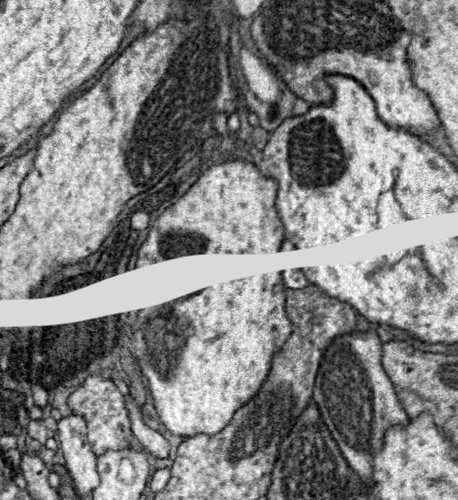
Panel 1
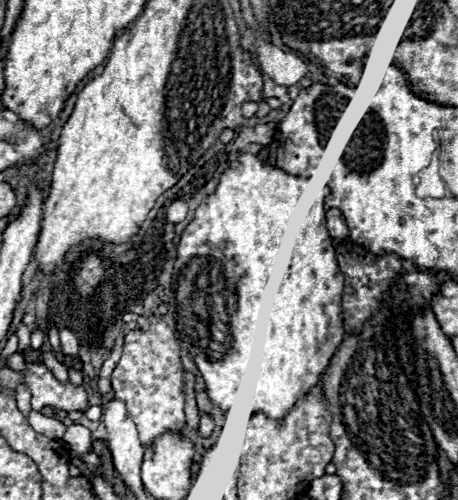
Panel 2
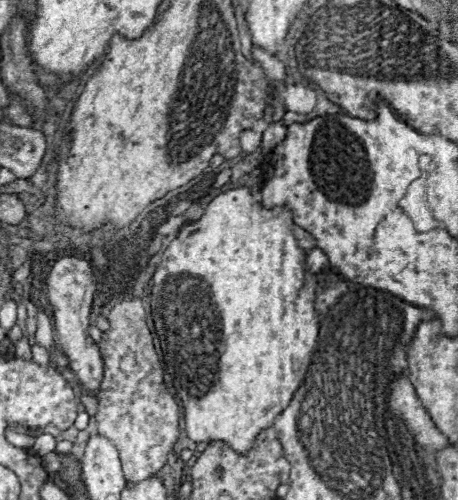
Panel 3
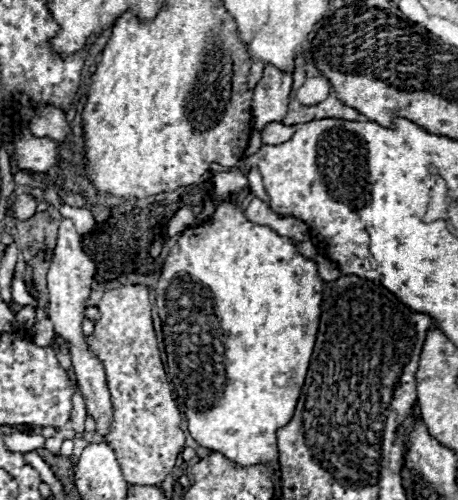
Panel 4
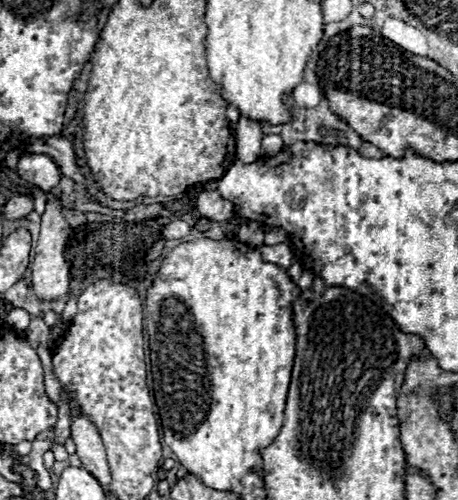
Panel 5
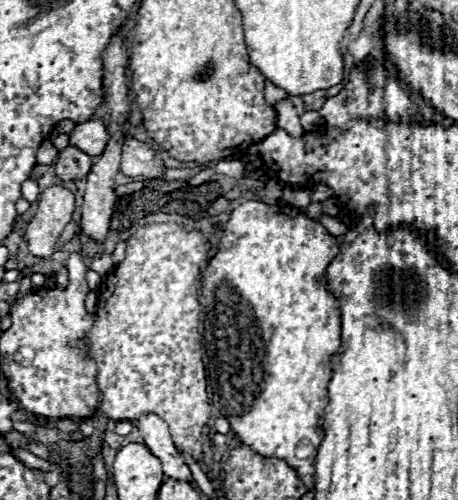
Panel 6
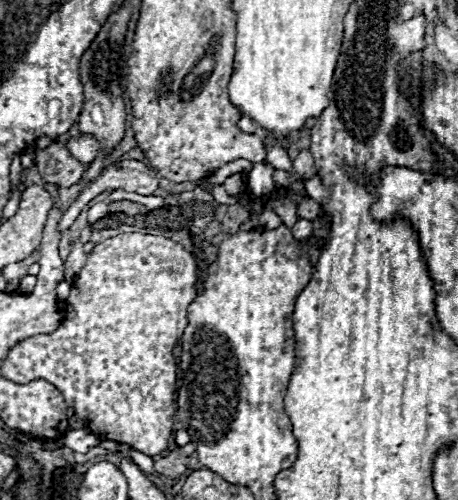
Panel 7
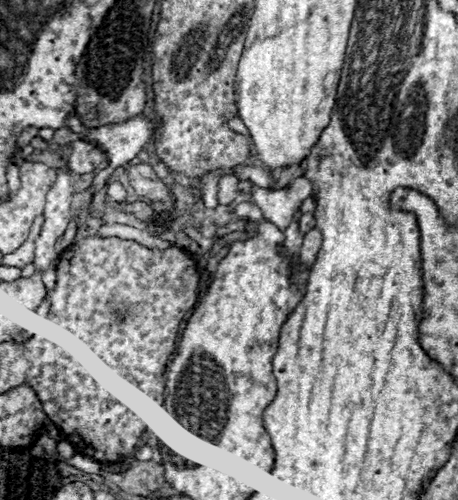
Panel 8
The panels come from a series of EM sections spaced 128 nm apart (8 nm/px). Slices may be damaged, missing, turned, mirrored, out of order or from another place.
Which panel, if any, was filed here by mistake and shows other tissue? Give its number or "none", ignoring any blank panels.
none

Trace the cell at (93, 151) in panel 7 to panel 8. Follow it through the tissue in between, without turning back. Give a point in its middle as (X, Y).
(122, 142)

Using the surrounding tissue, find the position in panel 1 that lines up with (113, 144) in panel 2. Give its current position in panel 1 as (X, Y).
(91, 148)

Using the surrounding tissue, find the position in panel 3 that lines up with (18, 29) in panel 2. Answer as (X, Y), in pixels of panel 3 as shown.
(14, 38)

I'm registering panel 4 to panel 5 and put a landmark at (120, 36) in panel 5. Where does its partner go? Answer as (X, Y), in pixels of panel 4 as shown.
(138, 21)

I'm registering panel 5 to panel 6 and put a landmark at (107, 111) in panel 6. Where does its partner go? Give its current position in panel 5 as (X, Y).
(70, 140)

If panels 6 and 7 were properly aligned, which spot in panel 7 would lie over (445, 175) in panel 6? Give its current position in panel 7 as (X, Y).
(423, 205)

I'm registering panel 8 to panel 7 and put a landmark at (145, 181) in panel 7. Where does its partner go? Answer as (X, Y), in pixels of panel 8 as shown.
(145, 180)

